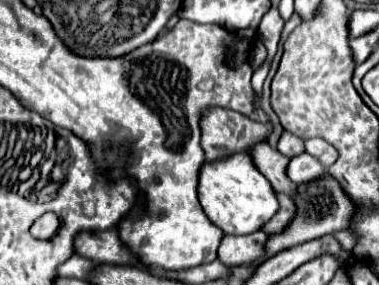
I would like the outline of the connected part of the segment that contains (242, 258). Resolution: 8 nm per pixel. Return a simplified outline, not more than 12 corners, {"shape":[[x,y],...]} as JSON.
{"shape":[[266,233],[224,235],[218,259],[248,265],[264,253]]}

